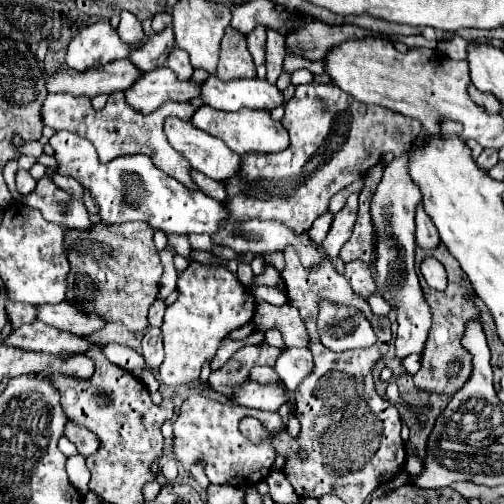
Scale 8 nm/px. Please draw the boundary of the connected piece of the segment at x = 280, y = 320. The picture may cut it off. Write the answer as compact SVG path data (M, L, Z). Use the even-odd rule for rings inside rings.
M257 300L253 322L259 328L257 332L275 330L275 328L283 332L283 340L287 346L307 346L309 344L309 334L305 330L305 324L299 318L299 312L291 304L273 306L265 300Z

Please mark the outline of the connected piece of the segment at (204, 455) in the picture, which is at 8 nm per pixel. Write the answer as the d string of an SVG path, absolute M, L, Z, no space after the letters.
M191 394L181 404L181 414L173 422L173 454L181 466L191 472L195 464L203 462L203 470L213 484L233 484L233 486L253 486L267 478L273 468L275 452L273 448L261 448L241 436L237 424L243 416L255 416L263 420L269 430L283 428L281 416L277 412L263 412L245 406L225 406L217 400L209 400L201 394Z

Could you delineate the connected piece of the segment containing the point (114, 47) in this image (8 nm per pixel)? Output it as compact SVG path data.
M95 22L71 40L65 62L73 70L85 70L127 58L129 52L133 52L133 46L125 44L109 22Z

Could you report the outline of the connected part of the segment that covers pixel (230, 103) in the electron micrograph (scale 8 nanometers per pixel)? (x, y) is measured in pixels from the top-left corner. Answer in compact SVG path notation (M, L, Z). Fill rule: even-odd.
M209 76L201 84L201 96L207 106L215 110L235 112L239 108L271 110L283 104L283 96L277 86L271 86L267 80L229 80L221 82L215 76Z

